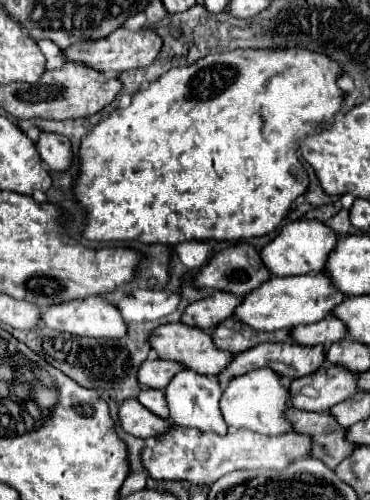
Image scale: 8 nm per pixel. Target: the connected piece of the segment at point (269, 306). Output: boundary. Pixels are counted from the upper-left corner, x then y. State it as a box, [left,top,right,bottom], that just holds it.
[234,273,346,331]

